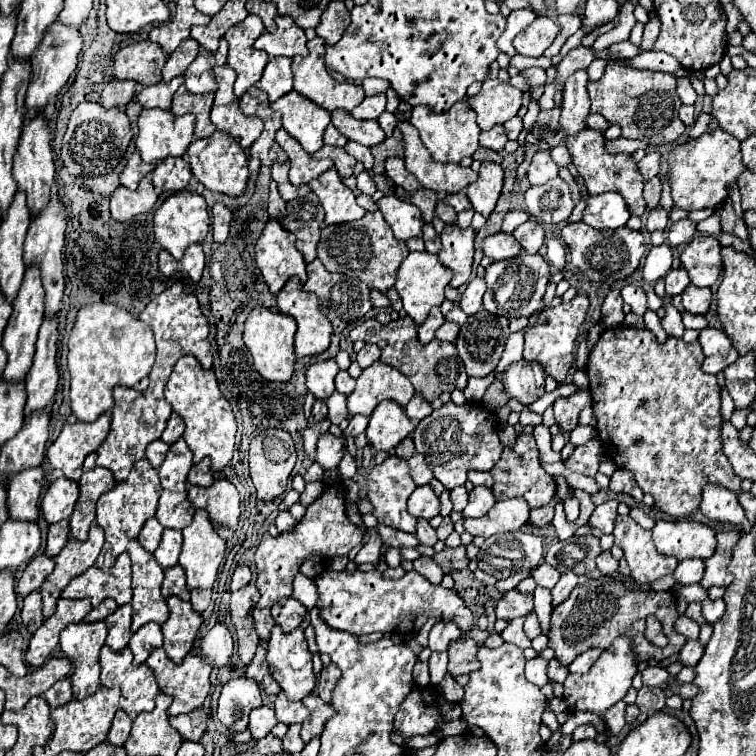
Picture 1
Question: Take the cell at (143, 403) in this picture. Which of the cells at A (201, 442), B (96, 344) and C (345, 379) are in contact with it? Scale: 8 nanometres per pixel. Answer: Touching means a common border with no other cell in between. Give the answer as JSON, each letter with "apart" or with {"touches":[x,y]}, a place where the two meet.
{"A":{"touches":[177,414]},"B":{"touches":[112,394]},"C":"apart"}

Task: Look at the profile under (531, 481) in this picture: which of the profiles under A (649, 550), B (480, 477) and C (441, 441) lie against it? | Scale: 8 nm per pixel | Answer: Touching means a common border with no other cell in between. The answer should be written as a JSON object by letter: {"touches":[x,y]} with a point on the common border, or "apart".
{"A":"apart","B":{"touches":[492,478]},"C":{"touches":[498,459]}}

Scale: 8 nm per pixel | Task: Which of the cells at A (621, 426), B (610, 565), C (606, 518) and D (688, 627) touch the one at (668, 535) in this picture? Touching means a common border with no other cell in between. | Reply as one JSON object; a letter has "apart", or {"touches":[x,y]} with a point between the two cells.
{"A":{"touches":[680,519]},"B":"apart","C":"apart","D":"apart"}

